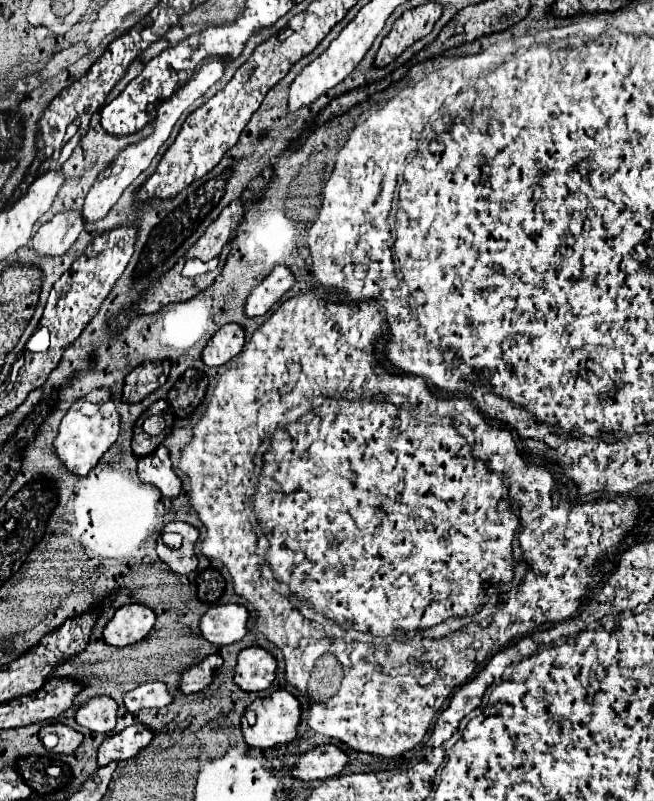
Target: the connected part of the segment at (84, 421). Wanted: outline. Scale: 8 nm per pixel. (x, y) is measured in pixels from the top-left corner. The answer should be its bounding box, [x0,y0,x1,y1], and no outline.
[55,388,119,476]

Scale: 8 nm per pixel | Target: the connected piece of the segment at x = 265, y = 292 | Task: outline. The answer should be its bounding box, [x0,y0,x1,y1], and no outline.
[245,266,295,316]

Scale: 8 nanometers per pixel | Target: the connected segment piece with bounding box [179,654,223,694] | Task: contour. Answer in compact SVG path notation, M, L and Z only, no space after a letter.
M217 654L215 656L207 656L203 662L191 666L181 676L181 684L179 684L181 692L191 694L191 692L199 692L199 690L207 688L213 682L213 678L215 678L215 674L219 672L221 666L223 666L223 658L217 656Z

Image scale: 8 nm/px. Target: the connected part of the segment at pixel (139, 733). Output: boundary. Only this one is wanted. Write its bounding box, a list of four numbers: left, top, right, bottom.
[99,724,155,766]

